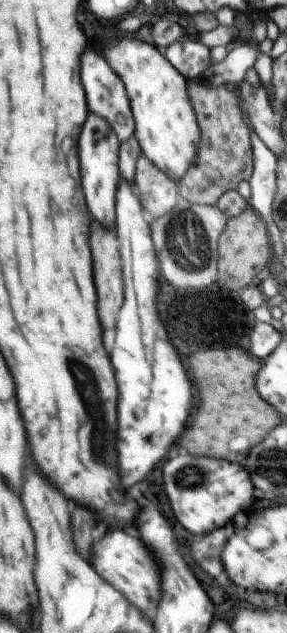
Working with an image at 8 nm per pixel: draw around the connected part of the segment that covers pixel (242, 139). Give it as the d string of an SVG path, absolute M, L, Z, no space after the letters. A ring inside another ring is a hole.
M188 80L189 98L197 116L199 130L202 130L202 139L197 148L195 164L187 174L178 182L178 192L181 198L188 200L191 204L217 206L219 198L228 190L237 189L242 180L249 180L254 169L254 155L251 146L251 127L247 127L247 120L243 120L243 111L239 102L238 86L237 91L229 90L225 85L221 87L207 88L207 83L194 85Z

